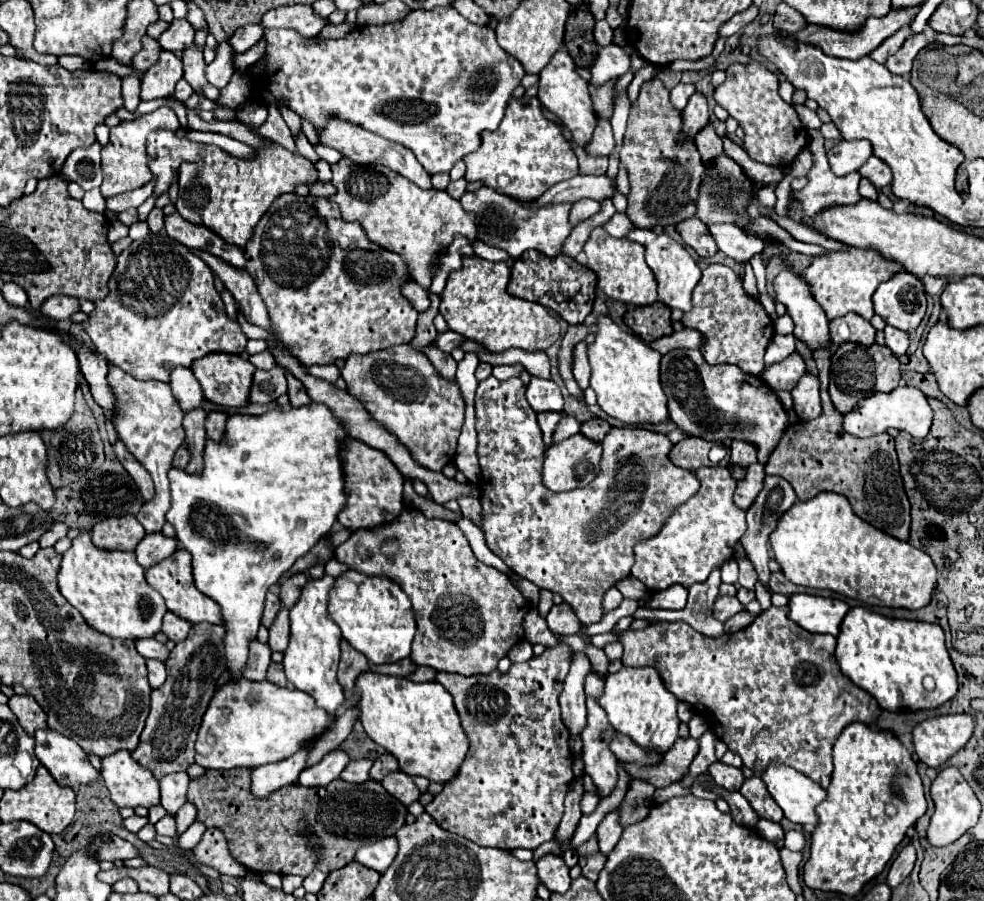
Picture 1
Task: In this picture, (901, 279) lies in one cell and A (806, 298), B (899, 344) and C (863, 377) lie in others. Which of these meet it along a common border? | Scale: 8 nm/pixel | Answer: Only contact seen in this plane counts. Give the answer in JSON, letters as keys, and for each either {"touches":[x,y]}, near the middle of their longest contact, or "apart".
{"A":"apart","B":{"touches":[897,328]},"C":"apart"}

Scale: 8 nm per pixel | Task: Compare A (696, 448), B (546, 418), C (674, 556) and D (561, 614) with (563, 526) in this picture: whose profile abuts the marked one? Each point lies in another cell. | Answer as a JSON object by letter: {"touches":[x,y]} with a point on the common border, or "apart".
{"A":{"touches":[676,464]},"B":{"touches":[540,430]},"C":{"touches":[666,521]},"D":{"touches":[573,610]}}

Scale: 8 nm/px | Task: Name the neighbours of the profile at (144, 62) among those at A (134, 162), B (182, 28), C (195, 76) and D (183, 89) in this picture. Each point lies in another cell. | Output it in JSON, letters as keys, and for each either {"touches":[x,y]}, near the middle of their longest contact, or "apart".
{"A":"apart","B":{"touches":[160,44]},"C":"apart","D":"apart"}

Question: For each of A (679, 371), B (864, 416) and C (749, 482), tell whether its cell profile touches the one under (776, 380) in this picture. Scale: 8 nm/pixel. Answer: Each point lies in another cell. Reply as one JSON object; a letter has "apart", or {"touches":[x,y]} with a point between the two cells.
{"A":{"touches":[767,384]},"B":"apart","C":"apart"}

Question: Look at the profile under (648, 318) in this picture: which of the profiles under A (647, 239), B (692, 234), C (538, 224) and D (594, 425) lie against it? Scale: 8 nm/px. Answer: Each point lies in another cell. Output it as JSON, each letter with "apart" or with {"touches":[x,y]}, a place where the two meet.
{"A":{"touches":[665,304]},"B":"apart","C":"apart","D":"apart"}

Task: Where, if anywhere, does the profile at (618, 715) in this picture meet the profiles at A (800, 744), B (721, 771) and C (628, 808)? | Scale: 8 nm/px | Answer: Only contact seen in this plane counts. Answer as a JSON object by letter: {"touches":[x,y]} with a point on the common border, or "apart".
{"A":{"touches":[660,677]},"B":"apart","C":"apart"}

